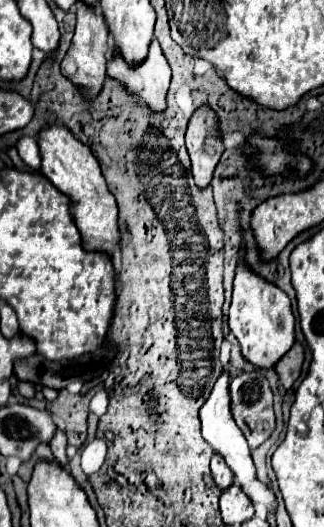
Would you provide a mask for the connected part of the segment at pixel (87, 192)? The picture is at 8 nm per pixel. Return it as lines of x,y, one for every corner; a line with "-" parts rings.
59,121
39,131
37,143
41,153
41,173
73,201
71,209
73,209
75,223
81,229
85,249
101,249
113,253
115,243
119,241
117,205
115,205
115,197
109,193
105,185
105,179
99,169
99,161
95,159
93,151
87,145
83,145
67,125

